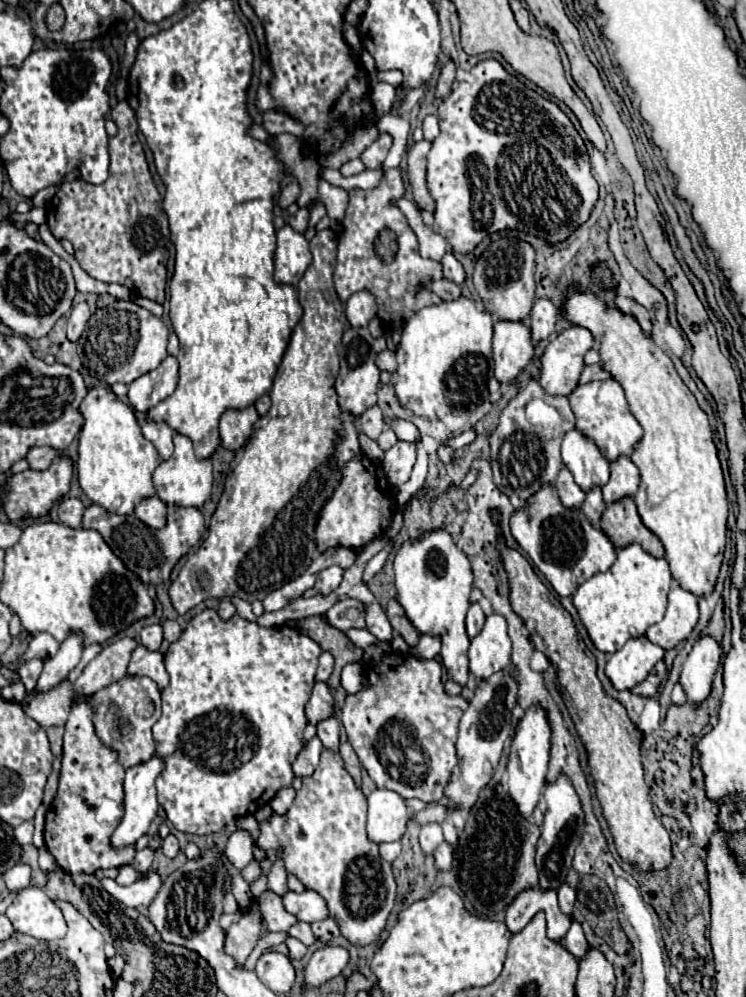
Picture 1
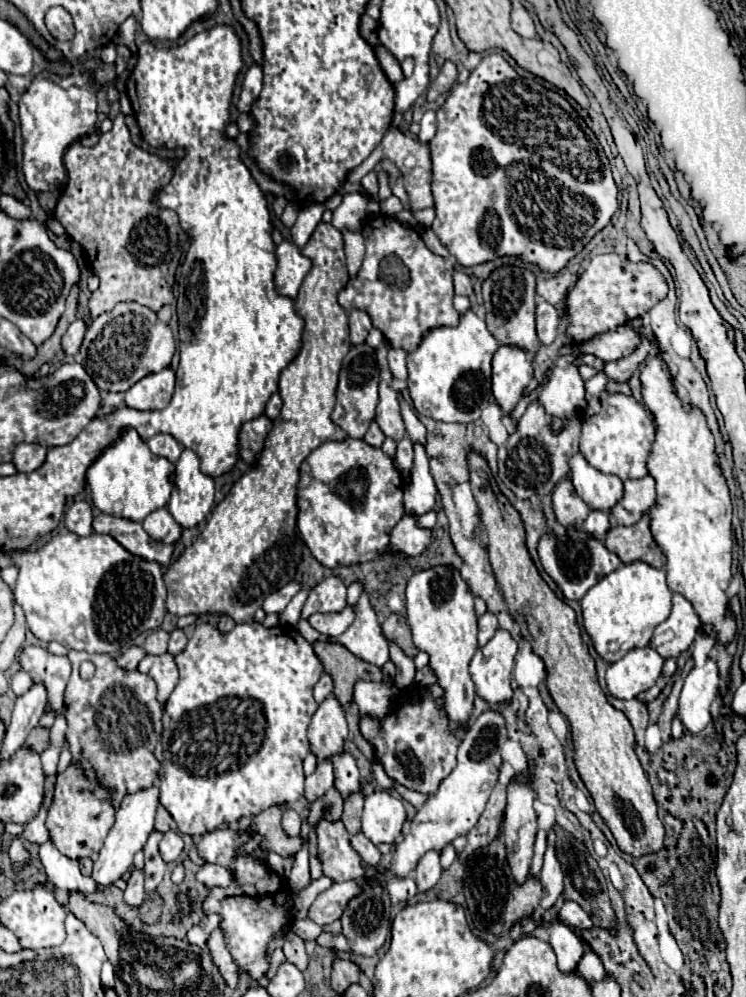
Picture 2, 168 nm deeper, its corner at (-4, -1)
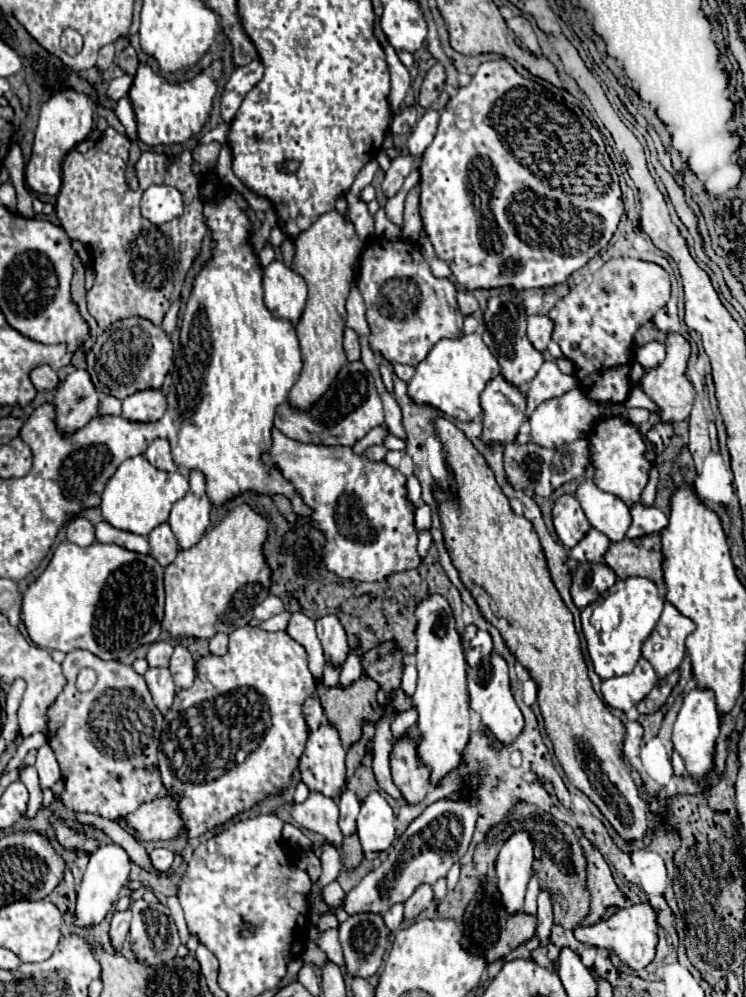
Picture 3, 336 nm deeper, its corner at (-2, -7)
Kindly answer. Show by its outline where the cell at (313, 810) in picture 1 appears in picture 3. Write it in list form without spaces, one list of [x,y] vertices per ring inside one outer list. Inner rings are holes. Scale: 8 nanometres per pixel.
[[[351,915],[339,925],[339,943],[345,955],[345,971],[349,977],[369,979],[383,963],[389,931],[379,915]]]

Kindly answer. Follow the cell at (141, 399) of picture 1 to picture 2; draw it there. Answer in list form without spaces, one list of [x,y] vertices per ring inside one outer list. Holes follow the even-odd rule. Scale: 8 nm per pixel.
[[[165,367],[159,373],[147,375],[141,379],[141,383],[135,383],[125,393],[125,403],[131,409],[139,411],[153,411],[153,409],[165,409],[173,397],[175,391],[175,371],[171,367]]]

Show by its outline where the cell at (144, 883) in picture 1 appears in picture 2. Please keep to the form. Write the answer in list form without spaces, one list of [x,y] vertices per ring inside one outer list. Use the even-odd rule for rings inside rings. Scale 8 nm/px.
[[[51,841],[41,845],[39,859],[41,859],[43,867],[45,867],[45,873],[47,873],[49,881],[57,889],[87,891],[87,893],[101,893],[101,891],[107,889],[107,887],[95,883],[91,877],[79,873],[79,863],[65,857],[65,855],[61,855]]]

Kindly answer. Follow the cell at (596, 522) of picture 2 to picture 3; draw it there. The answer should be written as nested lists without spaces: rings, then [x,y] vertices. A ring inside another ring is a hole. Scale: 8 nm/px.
[[[591,529],[571,551],[569,551],[569,559],[577,561],[577,563],[601,563],[603,561],[603,555],[609,547],[609,539],[599,533],[597,529]]]

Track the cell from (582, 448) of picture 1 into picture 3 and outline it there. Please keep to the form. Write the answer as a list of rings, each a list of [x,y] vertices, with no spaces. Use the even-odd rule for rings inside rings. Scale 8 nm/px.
[[[591,479],[579,485],[577,499],[591,523],[597,531],[607,535],[611,541],[623,541],[625,533],[631,525],[629,507],[619,501],[619,497],[599,491]]]

